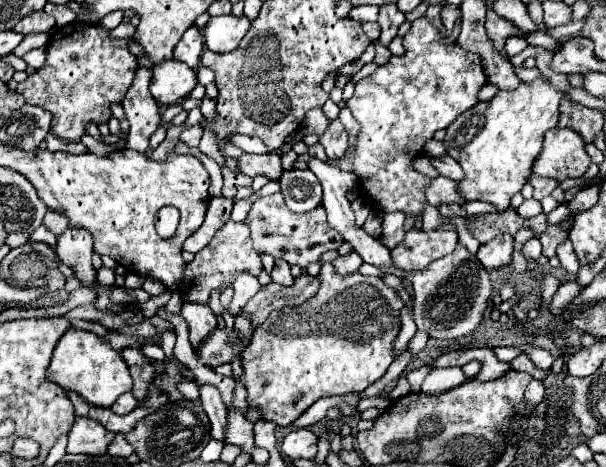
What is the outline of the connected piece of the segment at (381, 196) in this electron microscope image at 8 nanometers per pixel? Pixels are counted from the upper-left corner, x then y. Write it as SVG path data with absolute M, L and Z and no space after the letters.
M418 18L412 22L410 32L404 36L406 54L402 58L392 56L386 66L380 66L374 74L362 78L356 84L354 96L346 102L354 118L360 122L358 148L354 156L354 174L358 174L362 182L362 190L370 200L376 200L380 212L402 210L404 214L412 214L414 218L424 210L424 188L428 188L428 176L416 172L412 168L412 160L420 154L422 146L434 136L436 130L448 128L456 116L474 108L478 100L478 92L486 84L482 58L480 54L468 52L458 44L444 44L446 34L438 32L426 18Z

